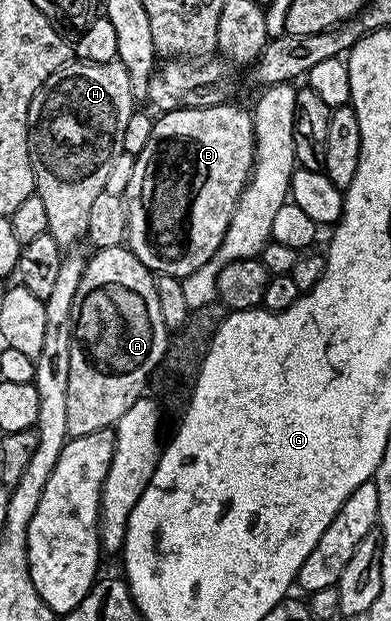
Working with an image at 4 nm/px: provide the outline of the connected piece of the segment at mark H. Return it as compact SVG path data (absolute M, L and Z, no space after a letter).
M118 60L108 61L105 64L91 64L82 61L70 62L59 71L51 74L48 79L46 79L43 87L32 97L31 107L28 108L28 153L32 163L33 188L36 197L43 199L43 204L47 210L48 233L53 236L55 243L61 245L62 250L72 250L74 246L76 246L73 244L86 236L88 231L88 215L90 214L91 206L94 204L94 200L98 198L99 193L105 191L108 172L111 171L111 166L115 163L118 155L124 152L124 128L127 127L127 122L135 111L135 105L133 104L135 104L135 98L131 91L130 76L127 73L127 69L123 67Z

